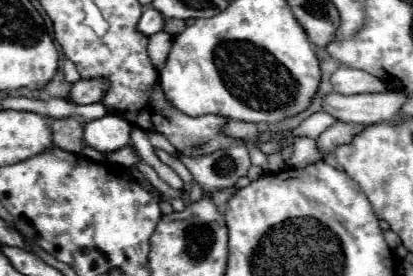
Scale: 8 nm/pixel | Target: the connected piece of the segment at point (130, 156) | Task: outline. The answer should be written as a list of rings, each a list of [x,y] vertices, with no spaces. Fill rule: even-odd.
[[[131,144],[125,146],[125,148],[119,148],[119,150],[115,150],[115,152],[105,154],[105,158],[107,158],[109,162],[121,164],[121,166],[125,166],[125,168],[135,168],[137,162],[139,162],[139,154],[137,154],[137,150],[135,150]]]

